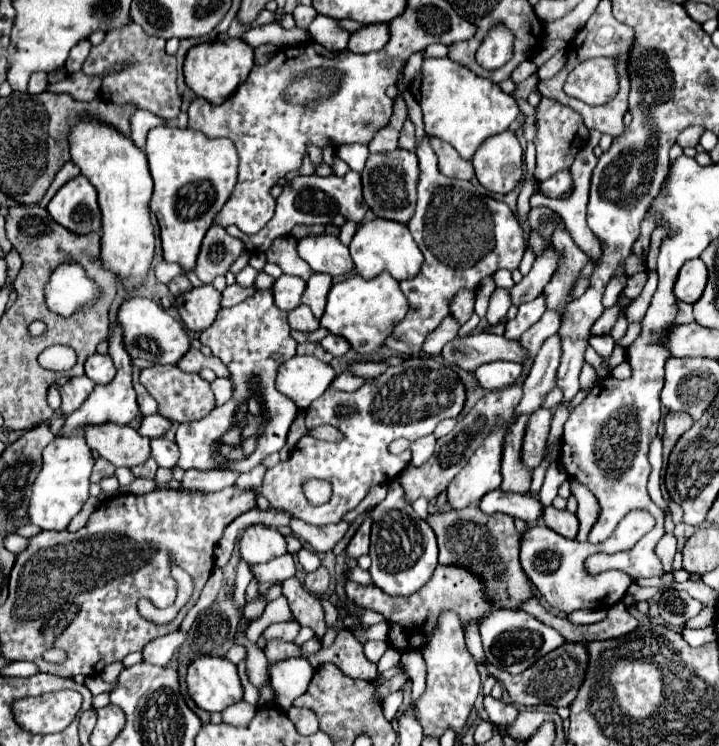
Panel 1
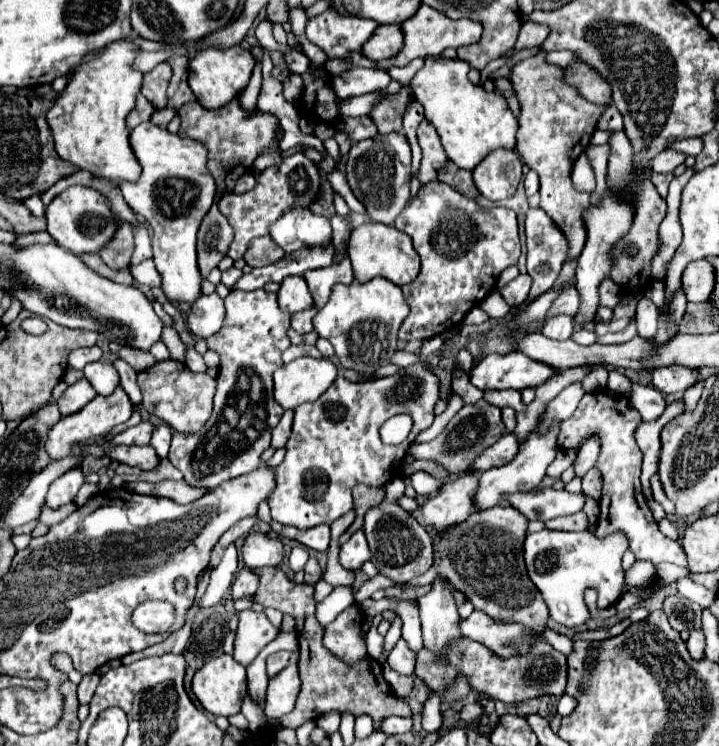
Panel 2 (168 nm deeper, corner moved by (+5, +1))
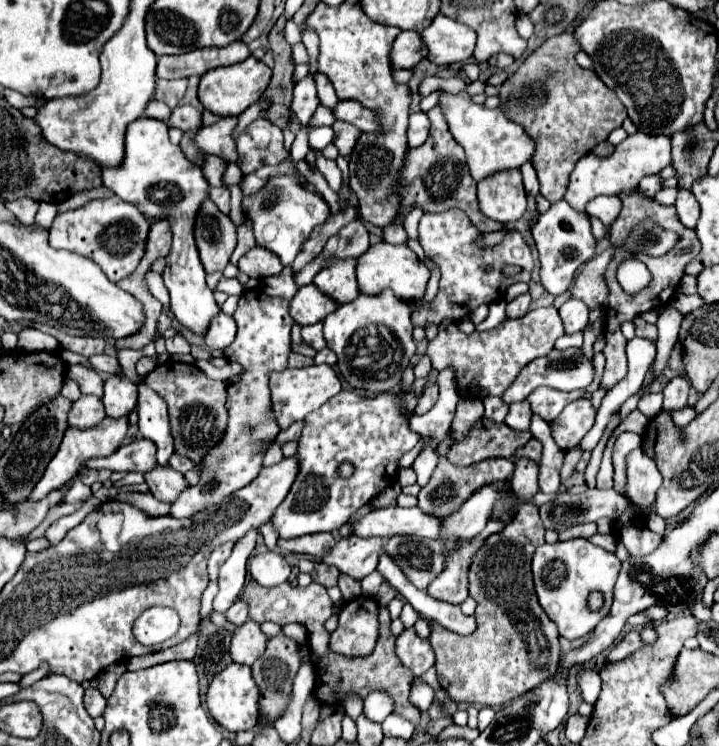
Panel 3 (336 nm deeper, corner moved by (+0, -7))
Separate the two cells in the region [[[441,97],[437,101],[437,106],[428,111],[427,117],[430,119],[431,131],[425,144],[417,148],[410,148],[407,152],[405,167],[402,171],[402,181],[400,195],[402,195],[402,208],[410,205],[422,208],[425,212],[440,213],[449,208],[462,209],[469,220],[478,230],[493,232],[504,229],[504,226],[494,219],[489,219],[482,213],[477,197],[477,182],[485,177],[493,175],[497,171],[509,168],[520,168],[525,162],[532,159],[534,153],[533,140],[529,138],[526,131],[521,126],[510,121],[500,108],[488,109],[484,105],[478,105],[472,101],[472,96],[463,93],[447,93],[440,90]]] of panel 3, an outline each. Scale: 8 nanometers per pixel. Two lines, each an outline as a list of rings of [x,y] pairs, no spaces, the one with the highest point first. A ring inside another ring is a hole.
[[[442,90],[439,93],[441,97],[436,105],[441,109],[454,141],[463,148],[467,168],[474,182],[482,181],[502,169],[520,168],[532,159],[533,140],[521,126],[510,121],[500,108],[488,109],[484,105],[478,105],[465,91],[456,95]]]
[[[438,106],[431,108],[428,111],[427,117],[430,119],[431,131],[429,138],[425,144],[420,145],[417,148],[410,148],[407,152],[405,167],[402,171],[402,181],[404,184],[400,186],[400,195],[402,195],[402,208],[410,205],[416,208],[417,206],[422,208],[425,212],[440,213],[440,211],[447,210],[449,208],[462,209],[469,220],[473,223],[478,230],[484,232],[493,232],[504,229],[504,226],[494,219],[489,219],[482,213],[477,197],[477,182],[471,178],[469,174],[469,168],[467,168],[466,157],[463,148],[454,141],[454,137],[449,132],[448,124],[442,117],[442,111]]]

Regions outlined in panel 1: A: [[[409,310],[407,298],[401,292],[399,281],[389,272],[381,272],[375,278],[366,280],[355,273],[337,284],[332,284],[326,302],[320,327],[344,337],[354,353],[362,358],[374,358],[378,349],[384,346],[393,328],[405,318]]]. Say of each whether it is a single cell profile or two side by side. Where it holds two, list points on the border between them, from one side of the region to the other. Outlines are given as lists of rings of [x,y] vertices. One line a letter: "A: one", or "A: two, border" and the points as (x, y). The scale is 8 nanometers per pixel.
A: one

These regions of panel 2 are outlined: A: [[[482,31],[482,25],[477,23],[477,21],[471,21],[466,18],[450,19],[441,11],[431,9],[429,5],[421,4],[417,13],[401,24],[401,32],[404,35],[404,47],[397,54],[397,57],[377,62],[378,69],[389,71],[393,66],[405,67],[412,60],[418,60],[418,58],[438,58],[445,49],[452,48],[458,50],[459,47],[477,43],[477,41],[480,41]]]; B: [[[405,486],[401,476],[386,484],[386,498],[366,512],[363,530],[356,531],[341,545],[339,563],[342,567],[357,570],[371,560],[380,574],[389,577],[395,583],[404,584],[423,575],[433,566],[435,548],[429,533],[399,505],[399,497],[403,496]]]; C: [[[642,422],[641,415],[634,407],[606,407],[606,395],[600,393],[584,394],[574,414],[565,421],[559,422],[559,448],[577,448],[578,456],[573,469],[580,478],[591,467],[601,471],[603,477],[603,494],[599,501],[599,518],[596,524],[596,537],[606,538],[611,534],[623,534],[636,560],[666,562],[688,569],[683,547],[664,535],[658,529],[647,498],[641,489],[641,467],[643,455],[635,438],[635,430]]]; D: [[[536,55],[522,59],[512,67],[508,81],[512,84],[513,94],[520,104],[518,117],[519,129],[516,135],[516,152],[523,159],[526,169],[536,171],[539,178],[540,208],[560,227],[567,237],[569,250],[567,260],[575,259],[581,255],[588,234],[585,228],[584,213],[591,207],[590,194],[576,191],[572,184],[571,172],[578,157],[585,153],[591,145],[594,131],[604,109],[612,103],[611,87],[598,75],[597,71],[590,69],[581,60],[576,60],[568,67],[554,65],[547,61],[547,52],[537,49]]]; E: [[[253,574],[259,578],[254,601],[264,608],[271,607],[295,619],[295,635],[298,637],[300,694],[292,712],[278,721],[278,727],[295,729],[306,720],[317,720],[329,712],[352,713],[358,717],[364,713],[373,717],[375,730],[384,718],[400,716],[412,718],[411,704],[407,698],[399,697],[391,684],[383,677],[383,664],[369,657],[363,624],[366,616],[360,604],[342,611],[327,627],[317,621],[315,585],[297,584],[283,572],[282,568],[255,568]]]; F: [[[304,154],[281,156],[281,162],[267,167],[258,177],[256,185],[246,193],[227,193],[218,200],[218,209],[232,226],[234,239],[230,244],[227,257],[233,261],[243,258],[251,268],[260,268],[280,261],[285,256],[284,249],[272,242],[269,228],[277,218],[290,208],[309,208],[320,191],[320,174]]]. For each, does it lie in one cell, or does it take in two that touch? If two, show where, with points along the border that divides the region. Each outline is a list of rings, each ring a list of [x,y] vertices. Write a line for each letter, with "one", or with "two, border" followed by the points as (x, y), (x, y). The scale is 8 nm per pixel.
A: one
B: two, border (363, 530), (368, 545), (371, 559)
C: two, border (578, 448), (587, 437), (596, 435), (599, 438), (600, 452), (596, 458), (595, 466)
D: two, border (565, 68), (564, 77), (570, 84), (588, 100), (606, 107)
E: two, border (325, 627), (322, 643), (331, 652), (348, 663), (366, 655)
F: two, border (268, 235), (255, 236), (247, 245), (243, 252), (243, 257)

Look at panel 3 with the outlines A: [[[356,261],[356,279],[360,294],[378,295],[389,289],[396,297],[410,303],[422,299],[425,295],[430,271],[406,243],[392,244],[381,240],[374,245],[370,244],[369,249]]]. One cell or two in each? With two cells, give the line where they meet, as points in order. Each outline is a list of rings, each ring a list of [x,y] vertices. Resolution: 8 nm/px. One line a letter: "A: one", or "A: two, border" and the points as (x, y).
A: one

